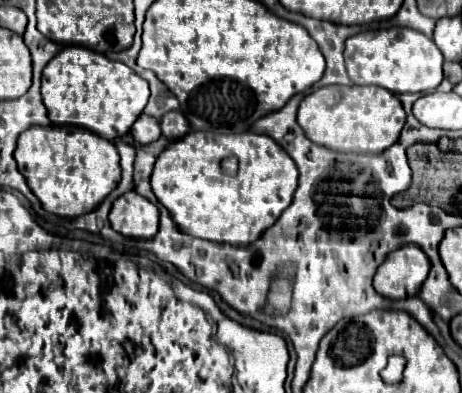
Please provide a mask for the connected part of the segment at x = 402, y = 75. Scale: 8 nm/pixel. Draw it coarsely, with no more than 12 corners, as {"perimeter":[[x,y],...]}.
{"perimeter":[[410,28],[346,40],[354,84],[394,94],[442,82],[442,52]]}

